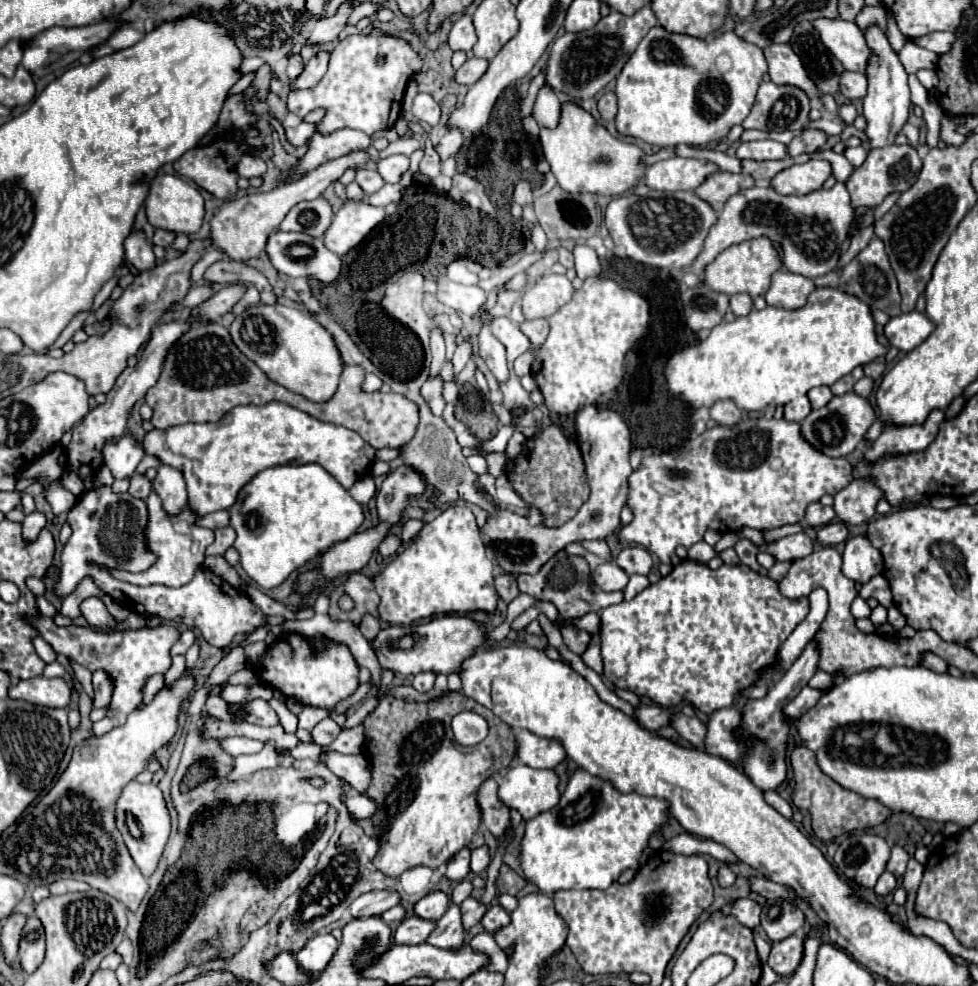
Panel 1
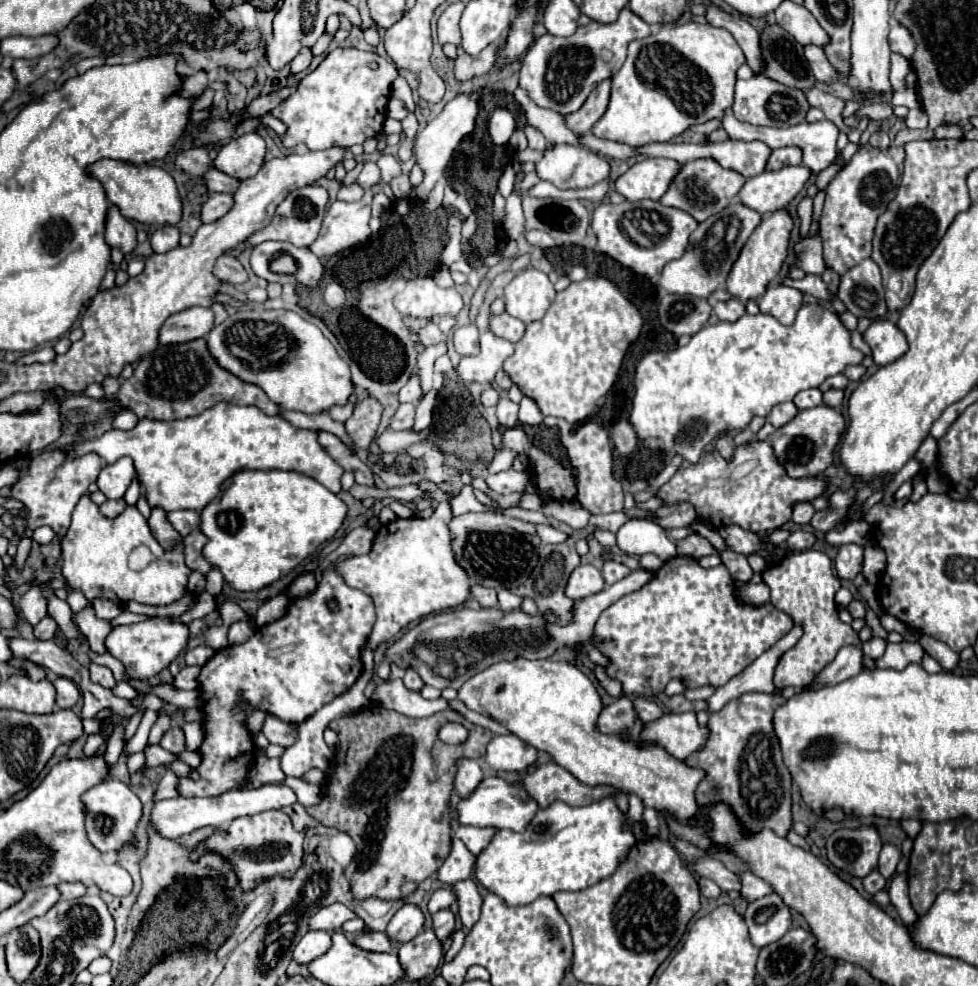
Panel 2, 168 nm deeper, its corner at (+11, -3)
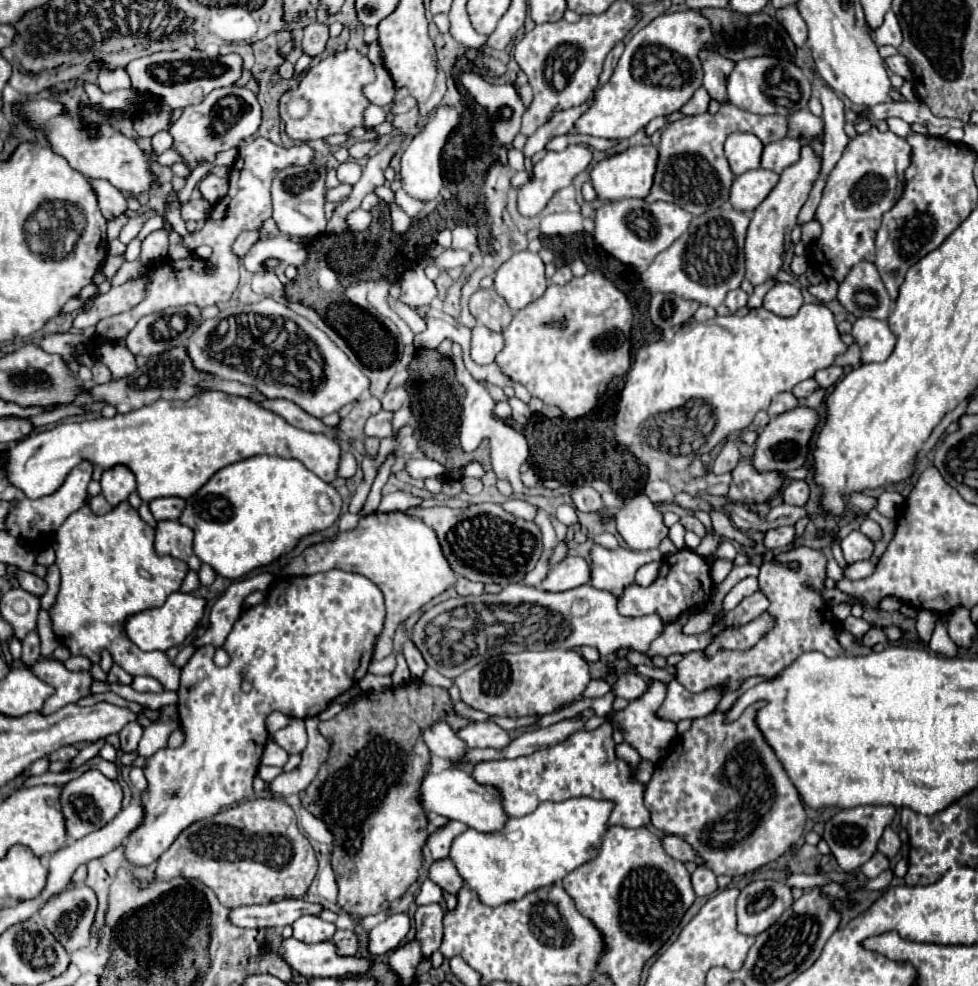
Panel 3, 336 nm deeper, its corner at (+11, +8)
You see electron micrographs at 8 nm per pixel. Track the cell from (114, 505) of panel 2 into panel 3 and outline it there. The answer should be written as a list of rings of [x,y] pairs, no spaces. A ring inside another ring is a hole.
[[[98,494],[98,496],[90,498],[90,500],[88,500],[88,504],[90,504],[92,512],[94,512],[94,514],[98,514],[98,516],[102,516],[102,514],[106,514],[106,512],[110,512],[110,510],[112,510],[112,506],[104,500],[104,496],[102,496],[102,494]]]

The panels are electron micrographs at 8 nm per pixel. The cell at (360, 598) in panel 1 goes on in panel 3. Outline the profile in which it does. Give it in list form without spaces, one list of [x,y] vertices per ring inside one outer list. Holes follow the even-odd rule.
[[[344,570],[290,576],[280,578],[276,586],[272,584],[266,590],[264,602],[244,610],[234,622],[232,632],[222,644],[230,656],[228,666],[218,666],[214,662],[214,646],[200,646],[184,666],[178,688],[178,718],[184,732],[184,744],[174,750],[160,748],[156,754],[146,758],[142,772],[148,780],[148,788],[140,794],[144,820],[124,842],[126,862],[134,868],[156,862],[192,822],[214,816],[222,808],[250,798],[254,794],[252,780],[266,746],[264,718],[274,710],[302,720],[318,716],[332,700],[336,700],[336,696],[340,696],[340,692],[358,684],[372,662],[372,650],[384,628],[384,618],[384,596],[366,576]],[[244,680],[252,684],[250,692],[242,692],[240,684]]]

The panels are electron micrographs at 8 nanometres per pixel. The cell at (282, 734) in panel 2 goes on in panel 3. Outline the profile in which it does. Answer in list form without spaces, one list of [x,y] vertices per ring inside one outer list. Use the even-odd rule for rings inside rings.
[[[294,718],[288,728],[274,732],[272,734],[272,740],[276,744],[280,744],[280,748],[284,748],[288,754],[300,754],[306,748],[306,728],[304,728],[304,720]]]

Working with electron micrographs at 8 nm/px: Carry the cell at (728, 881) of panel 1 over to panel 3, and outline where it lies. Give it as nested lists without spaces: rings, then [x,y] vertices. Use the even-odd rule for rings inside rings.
[[[698,866],[692,872],[692,888],[694,888],[696,896],[710,896],[710,894],[714,894],[718,890],[714,872],[710,868],[706,868],[706,866]]]

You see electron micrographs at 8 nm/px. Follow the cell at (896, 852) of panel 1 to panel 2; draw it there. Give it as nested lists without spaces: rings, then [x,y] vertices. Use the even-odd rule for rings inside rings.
[[[884,845],[880,851],[880,863],[878,863],[878,871],[890,879],[896,873],[896,865],[900,861],[900,851],[894,845]]]

